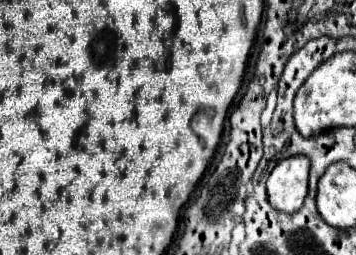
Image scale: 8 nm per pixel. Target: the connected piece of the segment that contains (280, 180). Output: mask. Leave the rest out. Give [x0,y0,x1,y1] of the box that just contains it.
[268,155,308,213]

